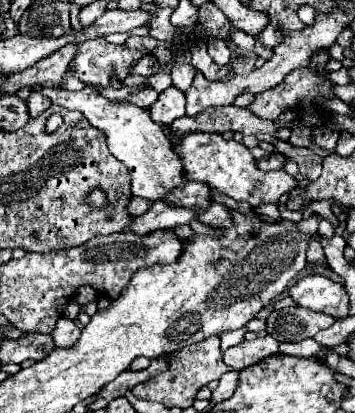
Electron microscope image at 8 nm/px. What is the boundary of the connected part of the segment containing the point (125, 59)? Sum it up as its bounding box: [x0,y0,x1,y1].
[69,40,147,88]

